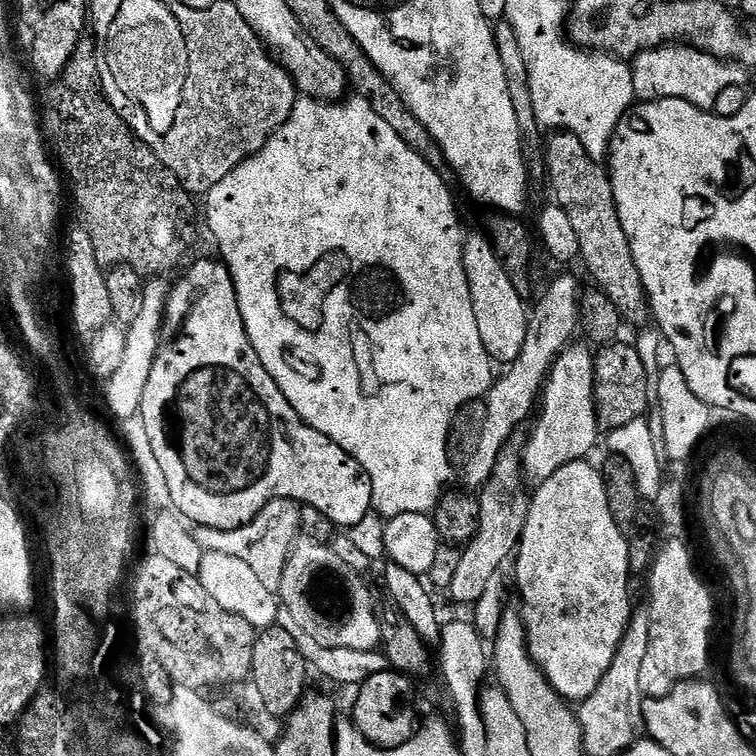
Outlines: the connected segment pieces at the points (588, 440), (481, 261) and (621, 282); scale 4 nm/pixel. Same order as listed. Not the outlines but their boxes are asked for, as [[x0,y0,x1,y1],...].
[[522,343,602,485],[464,236,530,366],[544,132,650,326]]

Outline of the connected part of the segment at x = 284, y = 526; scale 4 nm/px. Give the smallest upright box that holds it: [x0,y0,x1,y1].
[193,499,302,593]

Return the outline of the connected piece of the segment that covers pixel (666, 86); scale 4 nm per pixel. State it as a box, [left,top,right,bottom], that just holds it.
[630,42,750,110]

